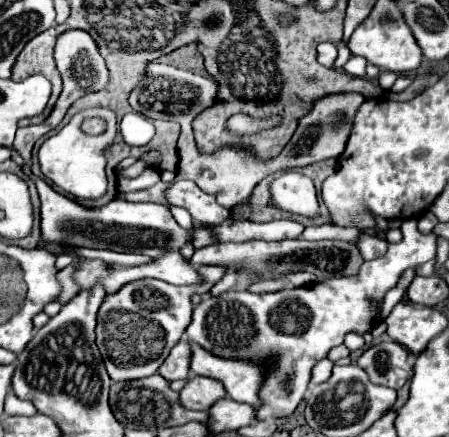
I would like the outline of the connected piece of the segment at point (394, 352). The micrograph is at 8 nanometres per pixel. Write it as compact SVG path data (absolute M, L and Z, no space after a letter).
M394 340L378 342L370 346L356 364L368 372L374 384L388 388L402 388L412 378L412 366L408 362L408 350Z

